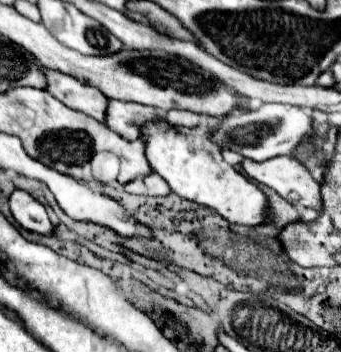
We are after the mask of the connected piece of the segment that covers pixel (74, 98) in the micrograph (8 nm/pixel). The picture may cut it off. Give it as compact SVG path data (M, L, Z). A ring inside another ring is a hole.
M45 71L45 75L49 77L49 89L47 91L53 97L57 97L59 101L67 103L69 107L105 123L109 97L105 97L105 105L103 105L103 93L99 89L81 85L77 79L55 73L55 71Z

